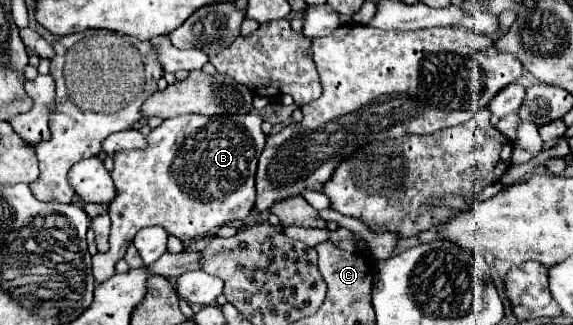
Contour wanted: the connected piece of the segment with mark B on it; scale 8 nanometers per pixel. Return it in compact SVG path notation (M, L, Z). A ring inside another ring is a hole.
M256 113L214 117L180 115L164 119L162 125L152 129L146 137L148 147L144 151L116 151L114 169L110 171L116 185L116 197L108 209L112 219L110 251L92 257L96 283L108 281L116 273L116 261L124 257L124 249L142 227L160 225L170 235L192 241L214 233L234 219L248 217L256 199L256 163L266 143L260 125L262 117ZM184 163L190 163L190 169L184 177L178 177L178 167Z

